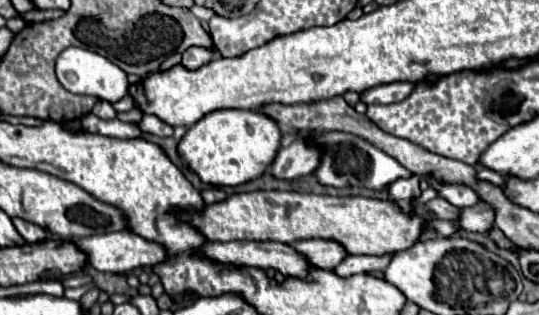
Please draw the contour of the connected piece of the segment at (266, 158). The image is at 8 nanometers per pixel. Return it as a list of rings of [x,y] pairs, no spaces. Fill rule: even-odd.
[[[216,110],[186,128],[178,144],[180,158],[210,186],[238,186],[262,176],[280,146],[280,128],[254,110]]]

